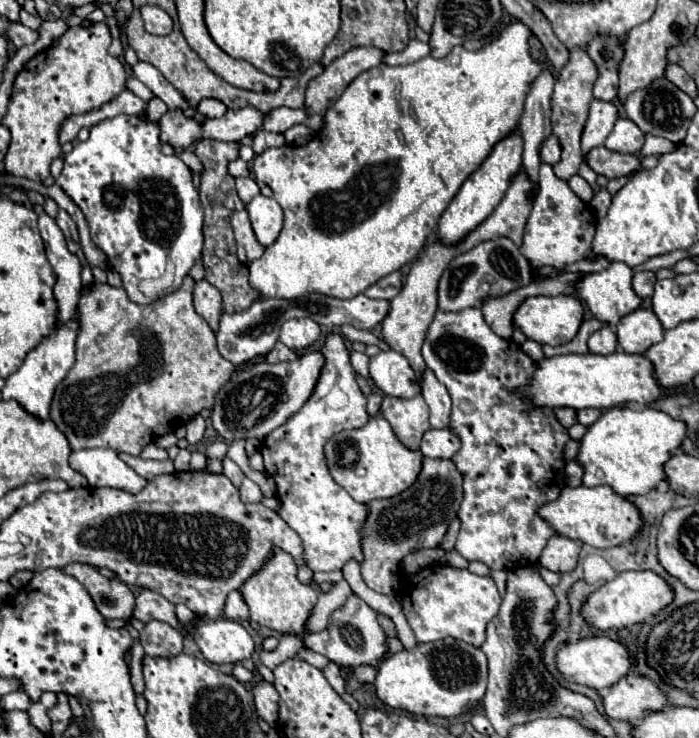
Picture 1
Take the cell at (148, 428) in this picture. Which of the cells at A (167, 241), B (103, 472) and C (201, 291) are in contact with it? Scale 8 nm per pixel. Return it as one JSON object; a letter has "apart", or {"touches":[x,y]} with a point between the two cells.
{"A":{"touches":[128,295]},"B":{"touches":[96,448]},"C":{"touches":[198,313]}}

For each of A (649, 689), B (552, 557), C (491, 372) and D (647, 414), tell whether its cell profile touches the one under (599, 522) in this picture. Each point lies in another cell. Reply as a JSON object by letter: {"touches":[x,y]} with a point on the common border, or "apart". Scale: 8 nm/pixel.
{"A":"apart","B":{"touches":[569,538]},"C":{"touches":[544,503]},"D":{"touches":[608,487]}}

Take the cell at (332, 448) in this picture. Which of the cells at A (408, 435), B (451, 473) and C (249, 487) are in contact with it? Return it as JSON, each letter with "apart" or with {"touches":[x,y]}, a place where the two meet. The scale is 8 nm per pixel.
{"A":{"touches":[396,434]},"B":{"touches":[401,491]},"C":"apart"}

